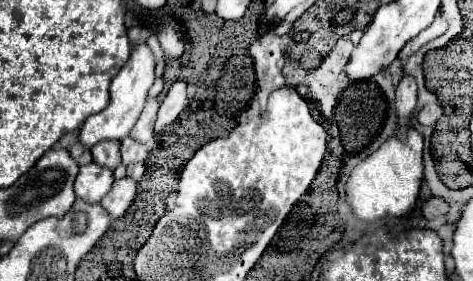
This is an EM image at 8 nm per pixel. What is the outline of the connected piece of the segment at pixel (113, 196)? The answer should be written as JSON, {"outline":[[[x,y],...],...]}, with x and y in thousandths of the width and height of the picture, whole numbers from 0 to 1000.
{"outline":[[[260,630],[239,651],[235,680],[214,708],[214,730],[230,751],[239,779],[247,779],[268,751],[281,701],[285,701],[285,637]]]}

